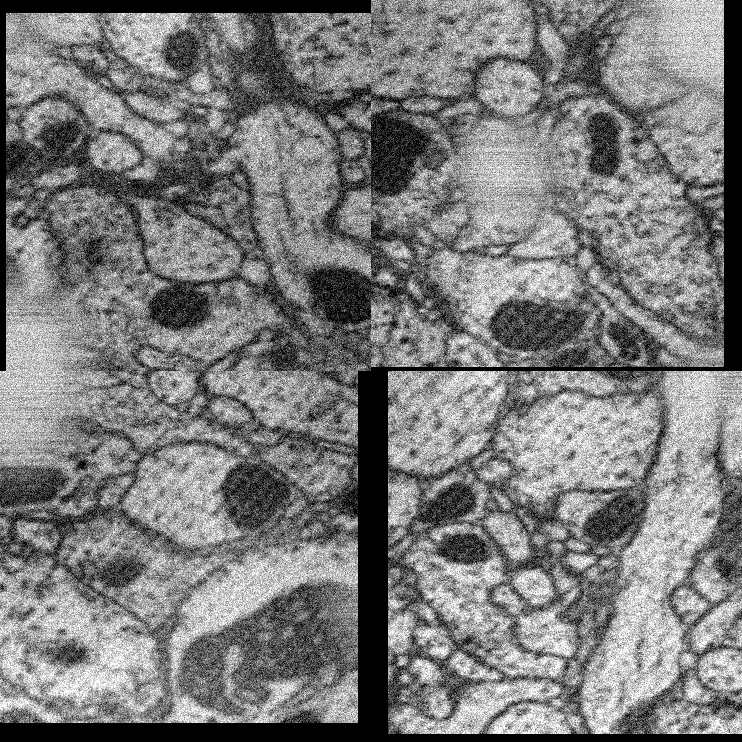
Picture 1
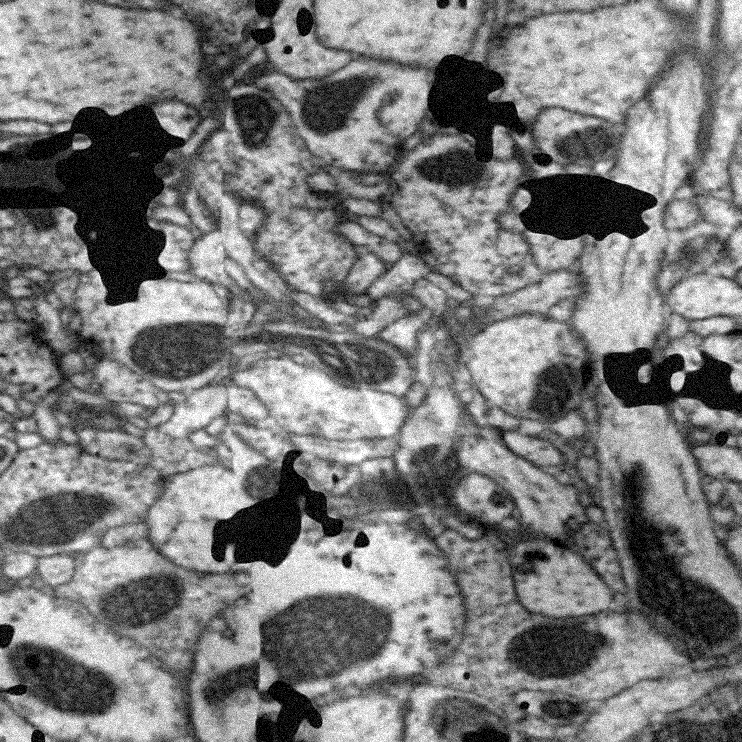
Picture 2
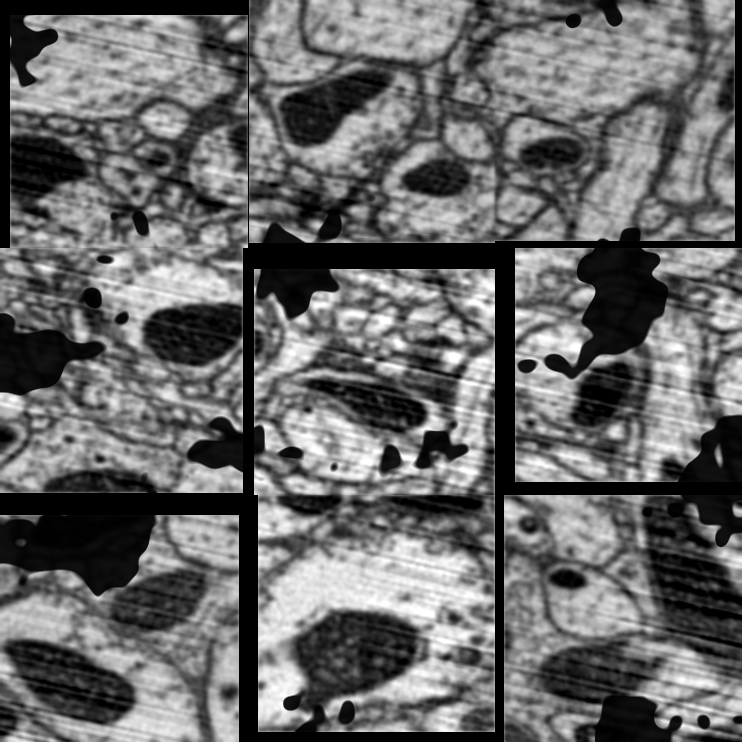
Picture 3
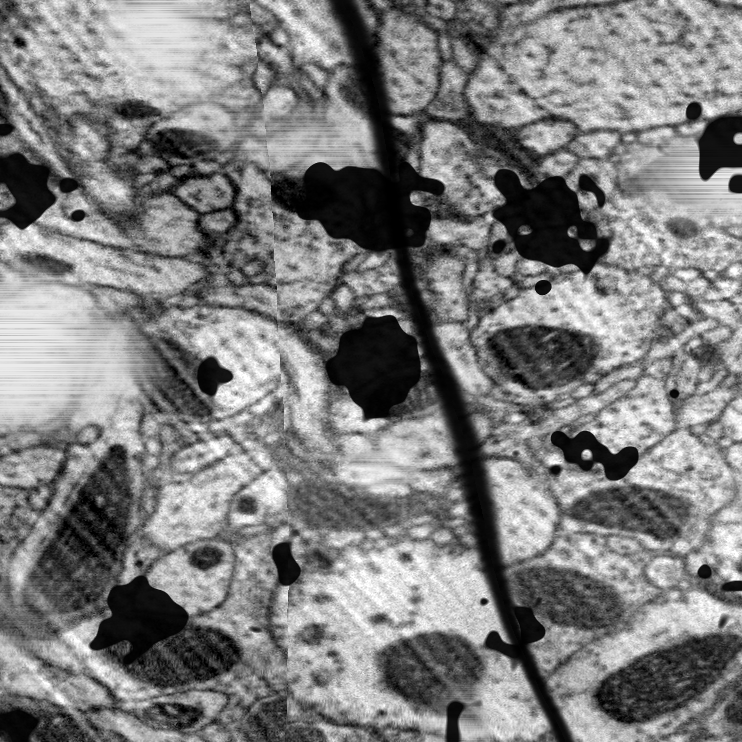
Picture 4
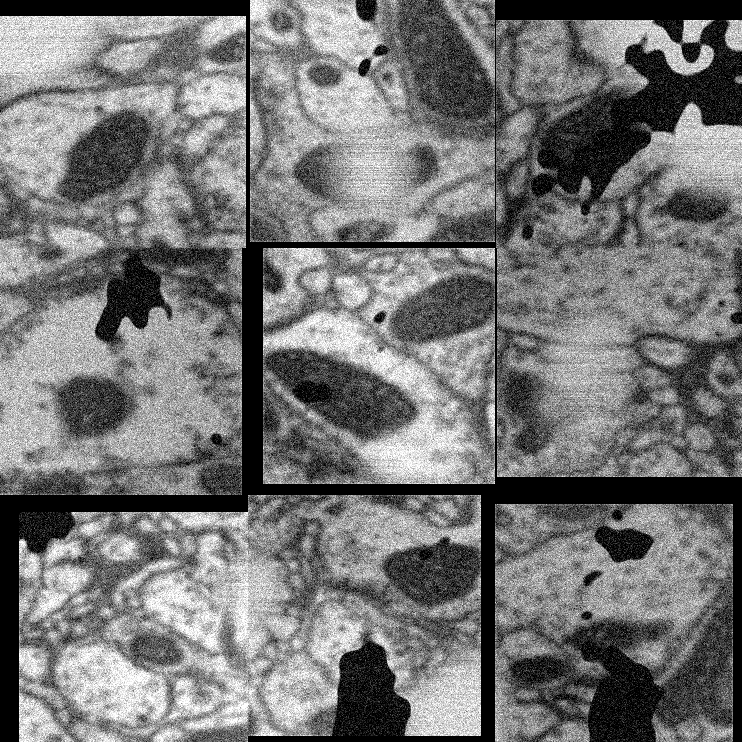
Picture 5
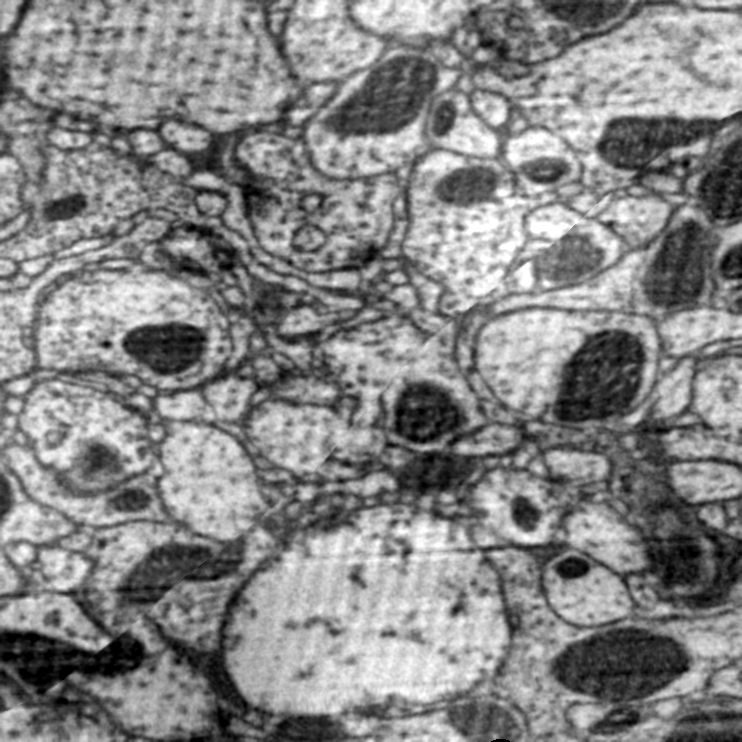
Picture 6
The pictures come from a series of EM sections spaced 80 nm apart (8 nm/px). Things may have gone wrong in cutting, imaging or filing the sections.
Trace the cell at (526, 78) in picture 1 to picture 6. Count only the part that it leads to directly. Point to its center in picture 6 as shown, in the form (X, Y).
(185, 138)

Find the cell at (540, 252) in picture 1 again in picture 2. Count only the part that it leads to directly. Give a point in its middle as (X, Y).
(214, 258)

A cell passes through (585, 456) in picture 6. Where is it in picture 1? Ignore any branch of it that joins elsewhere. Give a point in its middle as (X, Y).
(160, 111)

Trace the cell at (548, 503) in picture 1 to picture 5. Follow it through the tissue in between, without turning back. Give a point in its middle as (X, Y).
(614, 596)

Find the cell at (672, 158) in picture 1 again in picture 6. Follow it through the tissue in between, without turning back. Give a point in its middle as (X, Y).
(377, 123)

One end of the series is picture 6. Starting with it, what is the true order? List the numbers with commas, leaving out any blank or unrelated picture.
6, 5, 4, 3, 2, 1

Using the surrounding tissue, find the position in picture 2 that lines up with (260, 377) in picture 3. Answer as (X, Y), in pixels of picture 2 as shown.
(233, 334)

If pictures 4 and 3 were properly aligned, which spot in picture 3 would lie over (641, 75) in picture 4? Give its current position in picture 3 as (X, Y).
(82, 67)

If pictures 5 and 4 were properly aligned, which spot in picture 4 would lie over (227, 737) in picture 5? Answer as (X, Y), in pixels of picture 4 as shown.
(320, 489)

